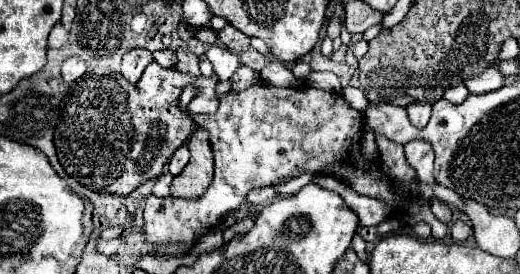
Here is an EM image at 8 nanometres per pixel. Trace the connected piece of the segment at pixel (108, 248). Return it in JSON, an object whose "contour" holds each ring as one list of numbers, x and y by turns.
{"contour":[[102,238,96,240,96,250,102,252,102,254,108,254,108,256,114,254,118,246,120,246,120,240,118,238,116,240,102,240]]}

